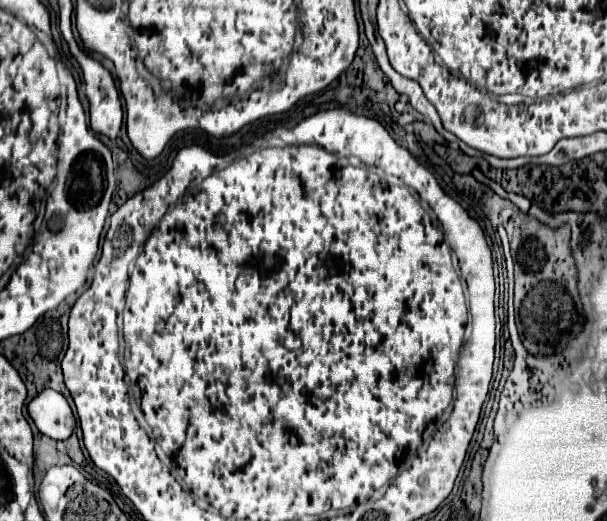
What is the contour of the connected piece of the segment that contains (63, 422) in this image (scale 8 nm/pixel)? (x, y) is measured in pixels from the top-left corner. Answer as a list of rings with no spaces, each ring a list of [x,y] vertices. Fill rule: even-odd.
[[[44,389],[36,395],[28,405],[28,413],[38,431],[54,441],[66,441],[76,427],[68,401],[54,389]]]

